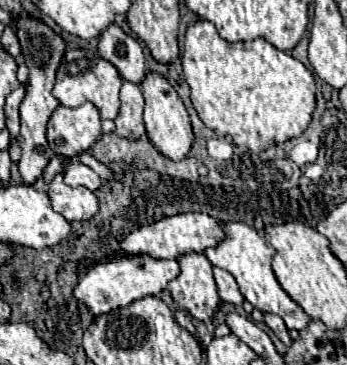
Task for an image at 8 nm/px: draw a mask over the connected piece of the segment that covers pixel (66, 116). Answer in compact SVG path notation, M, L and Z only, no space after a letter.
M83 103L81 107L69 109L59 105L47 125L49 147L63 157L75 157L101 137L101 119L93 103Z

